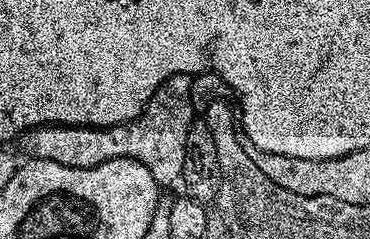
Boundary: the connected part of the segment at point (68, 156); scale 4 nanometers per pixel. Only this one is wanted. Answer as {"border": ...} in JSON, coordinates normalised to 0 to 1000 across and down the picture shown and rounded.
{"border":[[[476,314],[430,368],[397,423],[386,473],[376,473],[370,498],[357,498],[349,515],[324,515],[319,531],[289,531],[281,540],[254,540],[249,531],[159,531],[135,523],[127,531],[92,531],[84,548],[70,548],[62,569],[68,594],[70,653],[92,665],[124,665],[149,674],[159,690],[181,690],[203,707],[235,707],[257,690],[278,690],[284,674],[303,665],[362,665],[397,707],[408,707],[408,741],[419,741],[427,787],[446,791],[470,762],[486,753],[495,724],[495,657],[505,640],[505,556],[527,527],[527,469],[516,423],[516,372],[522,339],[514,318]]]}

